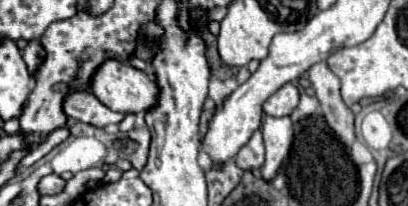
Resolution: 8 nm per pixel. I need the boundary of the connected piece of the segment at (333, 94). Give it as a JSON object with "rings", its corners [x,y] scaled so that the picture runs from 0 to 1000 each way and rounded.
{"rings":[[[799,306],[765,316],[755,364],[760,364],[760,403],[775,442],[775,481],[784,490],[799,597],[833,665],[833,684],[848,714],[858,714],[868,684],[868,558],[833,471],[828,374],[804,335]]]}

